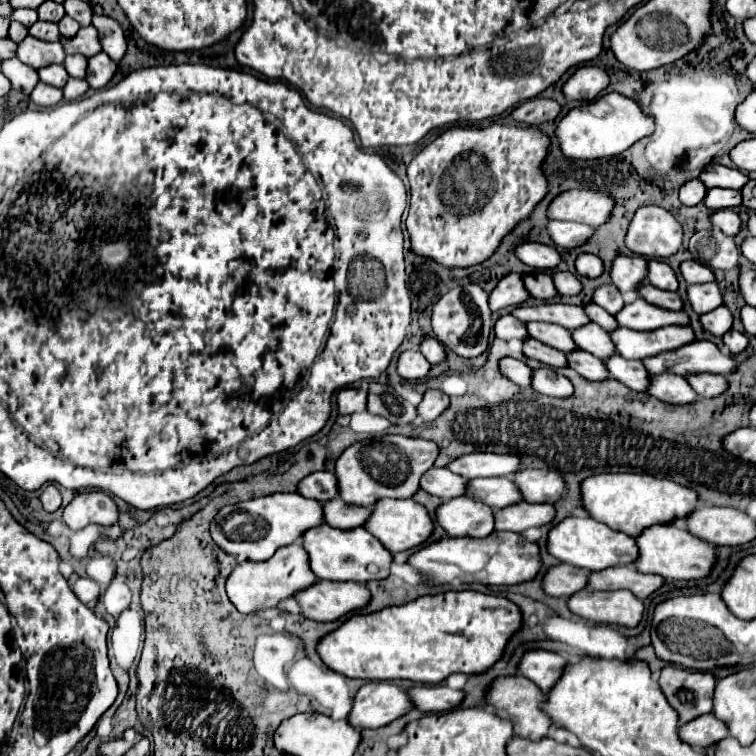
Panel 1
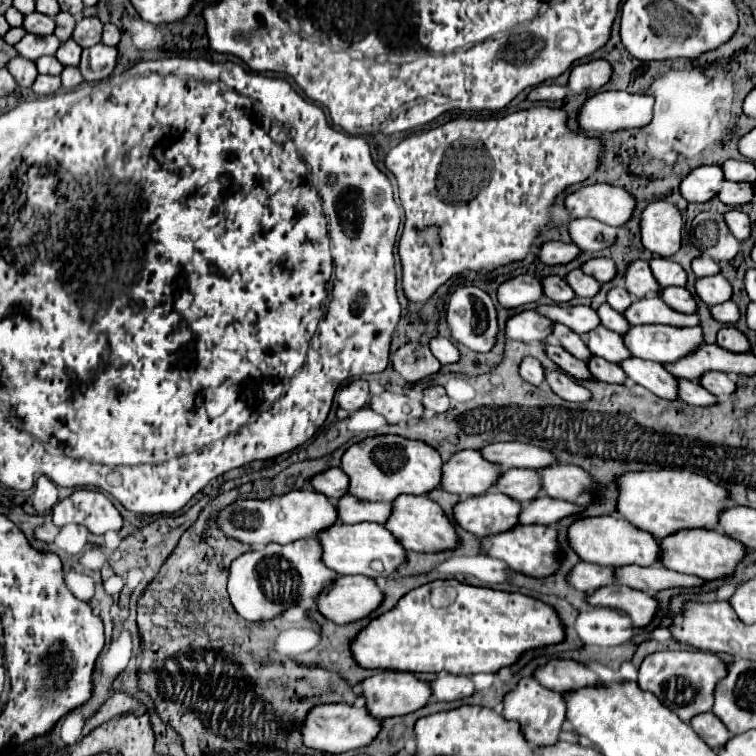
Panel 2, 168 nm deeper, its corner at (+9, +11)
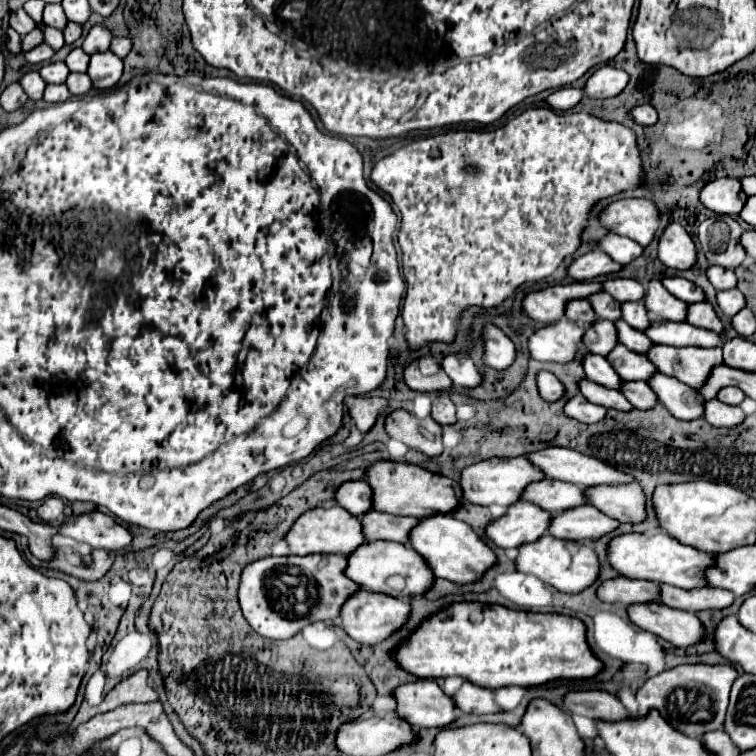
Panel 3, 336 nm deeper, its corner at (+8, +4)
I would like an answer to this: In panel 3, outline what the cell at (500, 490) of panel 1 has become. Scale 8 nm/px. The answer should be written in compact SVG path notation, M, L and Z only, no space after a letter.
M554 479L532 483L532 487L524 491L522 499L536 503L550 513L560 513L560 511L568 511L580 505L588 505L588 499L582 487L576 487L572 483L554 481Z

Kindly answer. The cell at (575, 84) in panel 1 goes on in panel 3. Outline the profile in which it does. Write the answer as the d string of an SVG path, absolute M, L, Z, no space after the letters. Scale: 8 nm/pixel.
M604 65L588 77L586 87L584 87L584 95L586 97L600 97L600 99L616 97L624 91L628 81L630 81L630 77L624 69Z

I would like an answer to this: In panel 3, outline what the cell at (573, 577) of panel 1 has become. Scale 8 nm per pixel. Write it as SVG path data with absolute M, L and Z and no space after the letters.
M616 577L598 587L598 597L608 603L622 603L624 607L636 603L660 603L660 585L654 581L632 581Z

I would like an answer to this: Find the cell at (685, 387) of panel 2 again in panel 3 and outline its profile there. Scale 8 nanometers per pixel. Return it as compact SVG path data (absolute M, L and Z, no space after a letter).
M718 399L706 401L706 413L704 419L712 423L714 427L736 427L744 421L744 411L740 407L732 407L726 403L720 403Z

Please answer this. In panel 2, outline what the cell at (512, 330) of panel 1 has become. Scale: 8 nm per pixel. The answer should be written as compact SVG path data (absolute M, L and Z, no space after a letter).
M523 310L507 318L505 334L507 338L521 342L543 342L551 334L551 324L545 316L539 316L533 310Z

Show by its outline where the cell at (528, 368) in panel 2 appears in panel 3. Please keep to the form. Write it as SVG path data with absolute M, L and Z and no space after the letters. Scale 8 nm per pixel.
M540 371L538 389L540 389L542 399L546 399L546 401L558 401L558 399L562 399L566 395L564 385L558 381L556 375L552 375L548 371Z

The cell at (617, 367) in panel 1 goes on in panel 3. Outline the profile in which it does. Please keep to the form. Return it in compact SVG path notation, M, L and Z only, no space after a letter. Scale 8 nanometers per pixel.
M656 375L652 379L650 387L656 391L660 403L678 419L694 421L704 415L704 397L698 391L692 391L692 387L680 383L678 379L672 379L668 375Z

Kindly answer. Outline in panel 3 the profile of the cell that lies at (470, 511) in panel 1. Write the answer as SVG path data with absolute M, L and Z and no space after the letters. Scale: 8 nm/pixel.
M520 501L514 503L506 515L490 521L486 535L502 549L520 547L546 535L550 521L552 515L548 511L530 501Z

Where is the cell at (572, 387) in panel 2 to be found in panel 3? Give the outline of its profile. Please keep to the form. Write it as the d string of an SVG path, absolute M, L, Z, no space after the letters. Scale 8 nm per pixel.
M584 395L572 397L572 399L566 403L564 413L566 413L568 417L580 421L580 423L586 423L586 425L598 423L598 421L602 421L602 419L606 417L606 409L600 407L600 405L590 403L588 399L584 399Z

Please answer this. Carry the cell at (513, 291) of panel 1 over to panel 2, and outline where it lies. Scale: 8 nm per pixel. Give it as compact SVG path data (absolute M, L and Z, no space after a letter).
M519 274L513 276L511 280L503 282L497 288L497 300L505 308L519 308L529 302L537 302L543 296L539 278L531 274Z

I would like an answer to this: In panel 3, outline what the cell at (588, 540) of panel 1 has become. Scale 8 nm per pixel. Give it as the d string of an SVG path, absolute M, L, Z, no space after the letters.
M630 533L630 535L620 535L612 539L610 551L608 551L610 565L632 579L648 579L656 583L666 583L682 589L694 589L694 587L706 587L706 569L714 565L716 555L704 553L700 549L694 549L690 545L682 545L678 539L670 537L668 533Z

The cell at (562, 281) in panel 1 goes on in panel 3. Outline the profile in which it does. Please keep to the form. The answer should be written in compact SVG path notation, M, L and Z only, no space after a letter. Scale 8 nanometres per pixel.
M604 293L604 295L592 295L590 303L592 303L592 307L594 307L594 311L596 311L596 315L600 319L618 321L622 317L620 303L612 295L608 295L608 293Z

